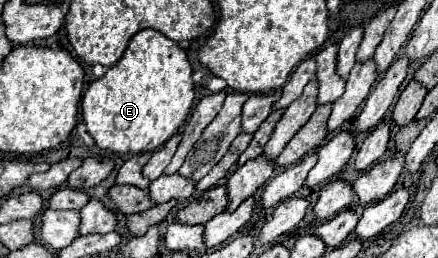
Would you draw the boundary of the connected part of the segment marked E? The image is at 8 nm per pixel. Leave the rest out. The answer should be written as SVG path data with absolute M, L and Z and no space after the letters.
M146 28L134 34L122 58L82 94L82 120L98 148L118 154L158 150L188 118L194 102L192 66L186 52L164 34Z

